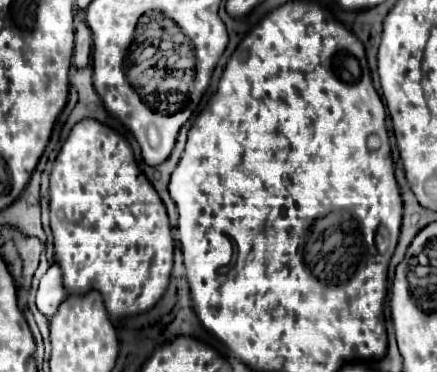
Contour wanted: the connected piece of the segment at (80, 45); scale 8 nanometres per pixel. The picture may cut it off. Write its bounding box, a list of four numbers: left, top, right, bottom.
[72,22,92,68]

